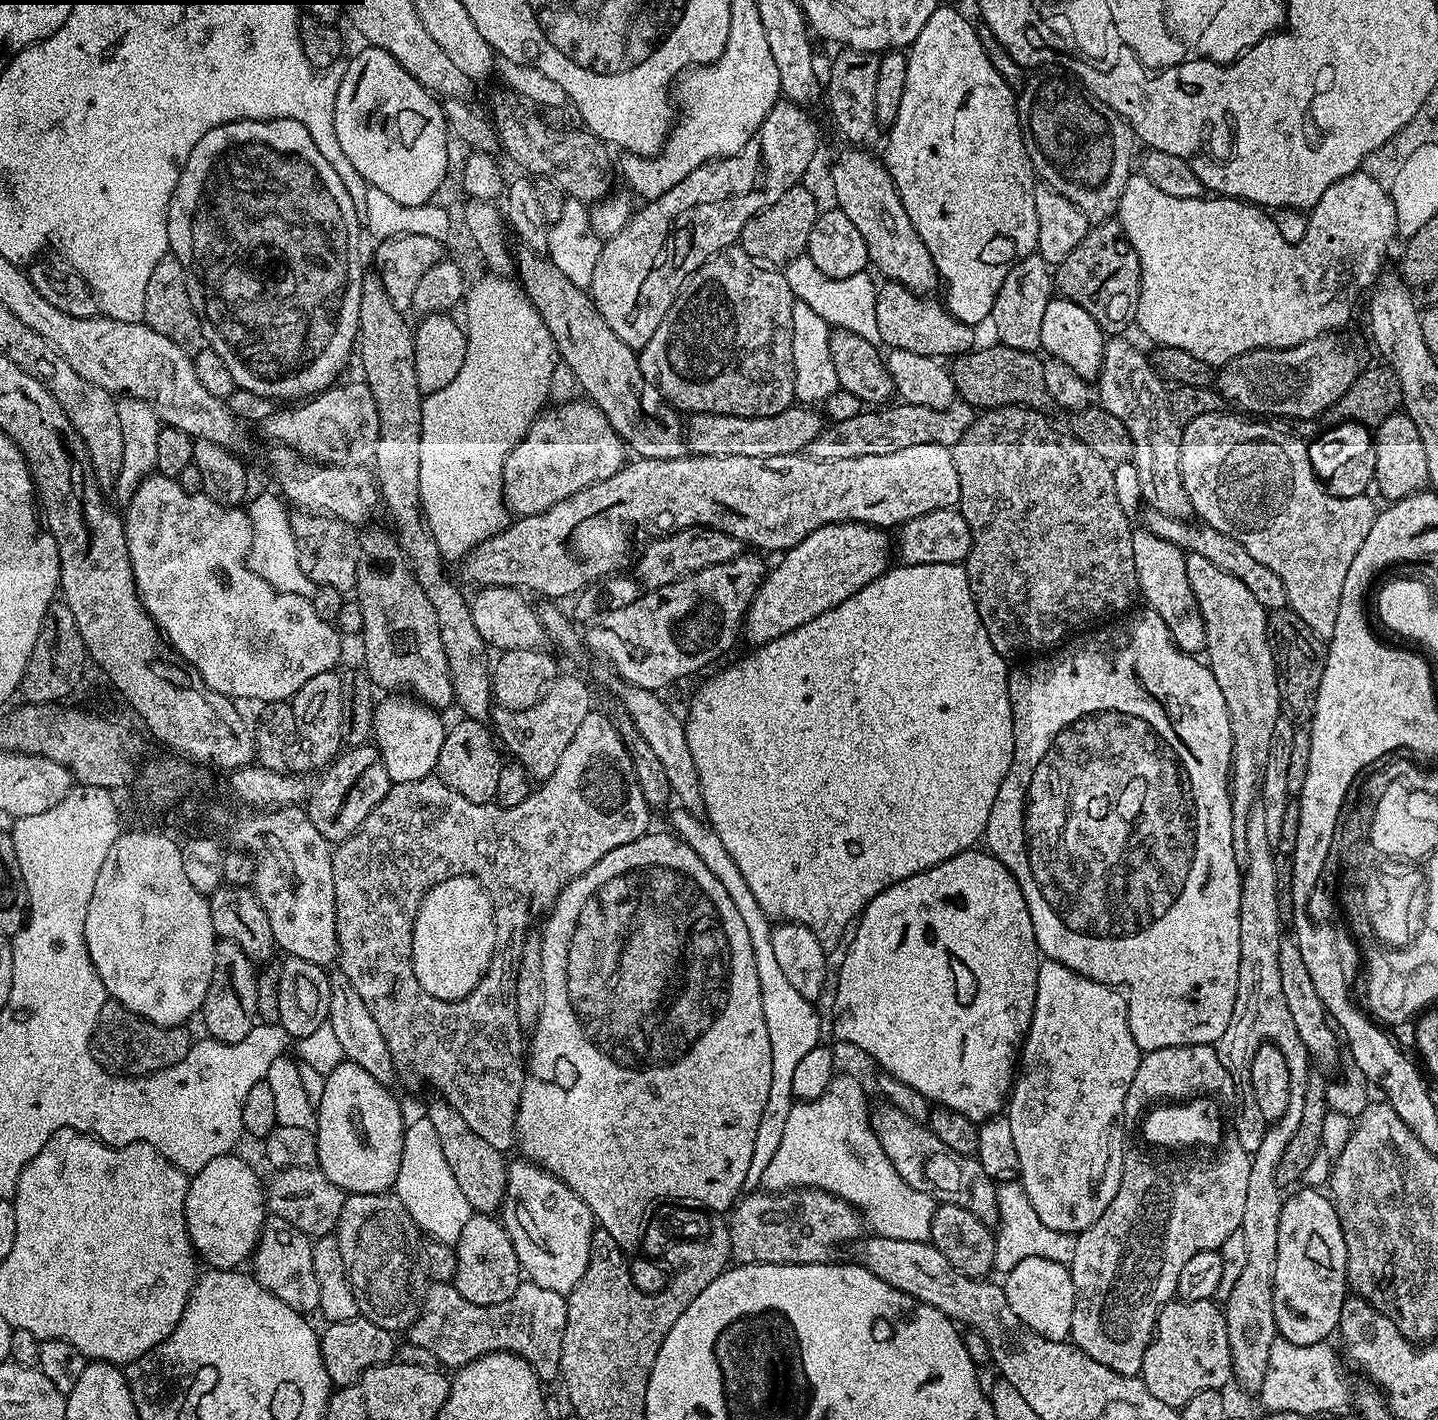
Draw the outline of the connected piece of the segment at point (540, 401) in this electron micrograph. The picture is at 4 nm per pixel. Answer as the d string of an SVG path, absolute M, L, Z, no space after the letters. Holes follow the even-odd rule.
M487 274L476 285L467 289L462 301L464 308L463 323L466 325L468 337L468 349L462 370L442 390L427 393L423 397L422 410L422 446L420 447L420 506L424 510L424 521L428 523L428 529L434 542L438 542L438 550L444 556L445 561L463 561L468 553L473 552L482 542L486 542L491 536L496 536L503 531L510 520L510 509L504 499L504 463L508 452L514 450L514 446L530 430L530 426L540 415L542 409L549 403L548 391L552 388L552 375L558 368L558 353L556 344L548 327L542 322L538 310L530 302L530 298L524 294L523 287L515 279L504 274ZM468 420L484 420L484 440L468 440Z

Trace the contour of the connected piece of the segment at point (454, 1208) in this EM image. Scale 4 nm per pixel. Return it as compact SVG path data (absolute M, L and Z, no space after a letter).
M420 1118L407 1125L404 1129L404 1145L402 1146L402 1166L398 1170L398 1178L394 1185L394 1194L402 1202L402 1206L414 1218L421 1233L433 1240L440 1240L448 1245L455 1245L458 1234L462 1234L462 1226L474 1215L470 1202L458 1187L458 1181L454 1179L454 1170L450 1170L450 1162L446 1154L442 1154L442 1142L438 1142L438 1133L434 1130L434 1122L426 1118Z

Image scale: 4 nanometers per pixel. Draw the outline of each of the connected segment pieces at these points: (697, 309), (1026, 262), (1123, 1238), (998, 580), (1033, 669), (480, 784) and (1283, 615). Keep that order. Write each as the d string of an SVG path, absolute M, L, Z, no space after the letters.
M739 246L723 248L719 254L712 256L690 279L684 284L684 288L676 295L676 300L670 306L666 318L654 330L654 338L646 342L644 348L639 349L638 359L640 369L645 380L660 393L665 401L673 400L680 408L685 408L688 414L698 412L713 412L714 414L730 414L731 416L777 416L782 410L793 407L796 395L794 394L794 318L792 317L792 305L794 297L788 279L783 271L772 266L765 266L761 261L753 260L746 250Z
M1039 254L1027 256L1012 265L997 293L990 317L999 336L999 343L1010 349L1031 353L1041 347L1042 319L1047 303L1052 297L1053 286L1051 267Z
M1234 1114L1222 1116L1222 1120L1218 1122L1216 1136L1214 1136L1214 1124L1210 1124L1210 1128L1212 1128L1210 1140L1206 1140L1208 1136L1204 1136L1206 1126L1200 1126L1200 1128L1202 1130L1198 1130L1200 1136L1196 1136L1198 1138L1196 1142L1130 1142L1124 1153L1124 1173L1122 1182L1118 1186L1118 1194L1114 1194L1114 1202L1110 1202L1110 1206L1106 1206L1106 1214L1102 1214L1102 1218L1098 1218L1098 1222L1094 1222L1094 1226L1090 1226L1076 1236L1074 1258L1070 1265L1076 1291L1071 1343L1081 1348L1090 1358L1094 1358L1094 1362L1102 1362L1102 1366L1123 1376L1139 1376L1142 1358L1146 1354L1148 1343L1151 1342L1152 1334L1156 1330L1156 1319L1160 1317L1162 1309L1177 1295L1176 1287L1178 1278L1181 1277L1182 1266L1185 1266L1194 1254L1219 1250L1226 1242L1226 1238L1230 1238L1230 1234L1240 1231L1242 1210L1246 1210L1246 1186L1250 1179L1250 1166L1252 1165L1250 1154L1242 1146L1242 1142L1238 1142Z
M1009 406L1006 408L990 408L981 411L976 421L968 427L966 434L951 445L954 464L958 466L960 478L960 502L958 509L965 516L972 531L972 548L964 564L970 582L970 594L976 603L978 614L982 618L982 626L986 626L986 634L990 634L990 642L994 642L994 650L1006 658L1020 656L1023 652L1040 652L1043 648L1052 648L1059 640L1064 640L1075 628L1088 624L1091 620L1100 620L1103 616L1112 616L1115 612L1127 613L1132 599L1137 599L1136 567L1134 566L1134 542L1132 541L1133 525L1128 525L1130 516L1123 512L1115 493L1113 469L1107 460L1094 454L1090 446L1086 446L1075 435L1059 432L1048 421L1049 417L1032 408Z
M1143 610L1143 611L1144 611L1144 612L1140 612L1140 613L1138 613L1138 614L1137 614L1137 616L1132 616L1132 615L1129 615L1129 616L1128 616L1128 617L1127 617L1127 618L1124 618L1124 619L1128 619L1128 618L1129 618L1129 620L1124 620L1124 621L1122 621L1122 622L1121 622L1121 624L1120 624L1120 625L1118 625L1118 626L1117 626L1117 628L1104 628L1104 629L1102 629L1102 630L1101 630L1101 632L1096 632L1096 633L1094 633L1094 634L1093 634L1093 636L1092 636L1092 637L1090 637L1090 638L1089 638L1089 640L1084 640L1084 641L1082 641L1082 642L1081 642L1081 644L1080 644L1080 648L1072 648L1072 649L1070 649L1070 650L1069 650L1069 652L1064 652L1064 653L1062 653L1062 654L1061 654L1061 656L1060 656L1060 657L1058 657L1058 658L1057 658L1057 660L1040 660L1040 661L1038 661L1038 662L1037 662L1037 664L1028 664L1028 665L1026 665L1026 666L1025 666L1025 668L1016 668L1016 667L1013 667L1013 668L1012 668L1012 669L1011 669L1011 671L1009 671L1009 674L1008 674L1008 689L1009 689L1009 690L1010 690L1010 702L1011 702L1011 703L1012 703L1012 725L1013 725L1013 726L1014 726L1014 742L1015 742L1015 743L1016 743L1016 754L1015 754L1015 757L1014 757L1014 759L1013 759L1013 762L1012 762L1012 771L1011 771L1011 773L1010 773L1010 780L1011 780L1011 783L1009 783L1009 784L1008 784L1008 785L1007 785L1007 788L1006 788L1006 796L1009 796L1009 798L1010 798L1010 799L1012 799L1012 800L1013 800L1013 802L1014 802L1014 803L1016 803L1016 804L1020 804L1020 803L1022 803L1022 802L1023 802L1023 800L1024 800L1024 796L1029 796L1029 798L1030 798L1030 799L1032 799L1032 800L1089 800L1089 804L1088 804L1088 808L1004 808L1004 806L998 806L998 807L996 807L996 808L995 808L995 809L994 809L994 810L990 810L990 822L989 822L989 823L988 823L988 829L987 829L987 830L985 830L985 832L984 832L984 840L985 840L985 841L986 841L986 848L987 848L987 851L989 851L989 852L991 852L991 853L992 853L992 855L994 855L994 856L996 856L996 857L997 857L997 858L998 858L998 859L999 859L999 860L1000 860L1000 861L1002 861L1002 862L1003 862L1003 863L1004 863L1004 865L1005 865L1005 866L1007 866L1007 868L1008 868L1008 869L1009 869L1009 870L1010 870L1010 874L1011 874L1011 875L1012 875L1012 877L1014 877L1014 879L1016 879L1016 881L1017 881L1017 882L1018 882L1018 886L1019 886L1019 887L1020 887L1020 889L1021 889L1021 890L1022 890L1022 894L1023 894L1023 895L1024 895L1024 897L1025 897L1025 898L1026 898L1026 906L1027 906L1027 907L1028 907L1028 909L1029 909L1029 910L1030 910L1030 918L1031 918L1031 919L1032 919L1032 921L1033 921L1033 922L1034 922L1034 930L1035 930L1035 931L1036 931L1036 946L1037 946L1037 948L1039 948L1039 949L1040 949L1040 951L1041 951L1041 953L1043 953L1043 955L1044 955L1044 956L1045 956L1045 957L1047 957L1047 959L1050 959L1050 960L1053 960L1053 961L1054 961L1054 962L1058 962L1058 963L1059 963L1059 964L1061 964L1061 965L1062 965L1062 966L1066 966L1066 967L1067 967L1067 968L1069 968L1069 969L1070 969L1070 970L1074 970L1074 971L1075 971L1075 972L1077 972L1077 973L1078 973L1078 974L1082 974L1082 975L1083 975L1083 976L1086 976L1086 977L1088 977L1088 978L1090 978L1090 979L1091 979L1091 980L1097 980L1097 982L1098 982L1098 983L1099 983L1099 984L1106 984L1106 985L1108 985L1108 987L1109 987L1109 988L1115 988L1115 989L1117 989L1117 990L1123 990L1123 991L1124 991L1124 992L1125 992L1125 993L1126 993L1126 999L1127 999L1127 1002L1128 1002L1128 1021L1129 1021L1129 1022L1130 1022L1130 1034L1134 1034L1134 1042L1135 1042L1135 1043L1136 1043L1136 1044L1137 1044L1137 1045L1138 1045L1138 1047L1140 1047L1140 1050L1141 1050L1141 1053L1146 1053L1146 1052L1158 1052L1158 1051L1164 1051L1164 1050L1166 1050L1166 1049L1167 1049L1167 1048L1173 1048L1173 1047L1174 1047L1174 1046L1186 1046L1186 1045L1187 1045L1187 1044L1211 1044L1211 1045L1215 1045L1215 1044L1216 1044L1216 1043L1217 1043L1217 1041L1220 1041L1220 1040L1221 1040L1221 1039L1222 1039L1222 1038L1223 1038L1223 1032L1224 1032L1224 1031L1226 1031L1226 1030L1227 1030L1227 1029L1228 1029L1228 1023L1229 1023L1229 1022L1230 1022L1230 1020L1231 1020L1231 1016L1232 1016L1232 1015L1233 1015L1233 1014L1234 1014L1234 1006L1235 1006L1235 992L1236 992L1236 991L1237 991L1237 990L1238 990L1238 962L1239 962L1239 912L1240 912L1240 882L1241 882L1241 879L1242 879L1242 864L1241 864L1241 861L1239 861L1239 860L1237 860L1237 859L1236 859L1236 855L1235 855L1235 854L1234 854L1234 830L1233 830L1233 829L1232 829L1232 793L1231 793L1231 791L1230 791L1230 773L1231 773L1231 771L1232 771L1232 727L1231 727L1231 726L1230 726L1230 718L1229 718L1229 717L1228 717L1228 707L1227 707L1227 706L1226 706L1226 698L1222 698L1222 690L1221 690L1221 689L1220 689L1220 687L1219 687L1219 686L1218 686L1218 682L1217 682L1217 681L1216 681L1216 679L1215 679L1215 678L1214 678L1214 674L1213 674L1213 673L1212 673L1212 670L1211 670L1211 667L1209 667L1209 665L1208 665L1208 664L1207 664L1207 663L1205 663L1205 661L1204 661L1204 660L1203 660L1203 659L1201 659L1201 660L1202 660L1202 661L1200 661L1200 660L1196 660L1196 659L1200 659L1200 658L1197 658L1197 657L1196 657L1196 656L1195 656L1195 655L1192 655L1192 654L1189 654L1189 653L1186 653L1186 652L1183 652L1183 651L1182 651L1182 649L1181 649L1181 648L1180 648L1180 647L1179 647L1179 646L1177 646L1177 645L1176 645L1176 642L1175 642L1175 641L1173 641L1173 640L1172 640L1172 635L1171 635L1171 634L1170 634L1170 630L1169 630L1169 629L1168 629L1168 627L1167 627L1167 626L1166 626L1166 622L1162 622L1162 618L1161 618L1161 617L1160 617L1160 615L1159 615L1159 614L1158 614L1158 613L1157 613L1157 612L1153 612L1153 611L1151 611L1151 610Z
M460 718L456 725L449 727L444 734L442 754L438 754L435 775L450 790L462 794L462 798L470 798L475 804L490 804L496 799L498 776L502 760L493 735L484 729L485 725L479 720Z
M1289 607L1273 608L1268 612L1268 638L1272 641L1272 654L1278 659L1276 681L1280 695L1280 714L1297 726L1307 725L1316 712L1318 686L1324 673L1326 652L1322 641Z

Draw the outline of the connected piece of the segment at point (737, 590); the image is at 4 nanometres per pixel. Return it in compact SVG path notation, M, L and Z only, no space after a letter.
M741 554L733 560L720 565L706 566L697 572L690 573L682 579L670 582L661 588L654 588L637 595L631 604L622 606L622 610L606 612L591 625L586 632L587 647L601 652L616 667L619 679L634 687L661 690L667 684L704 668L724 656L739 641L744 627L744 617L748 607L756 597L766 577L766 567L756 556Z

